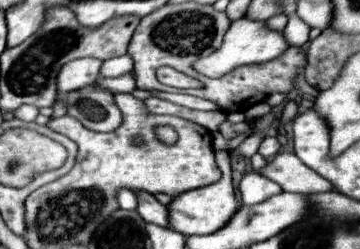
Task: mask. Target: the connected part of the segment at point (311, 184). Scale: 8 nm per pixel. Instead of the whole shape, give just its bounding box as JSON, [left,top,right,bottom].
[258,153,332,193]

